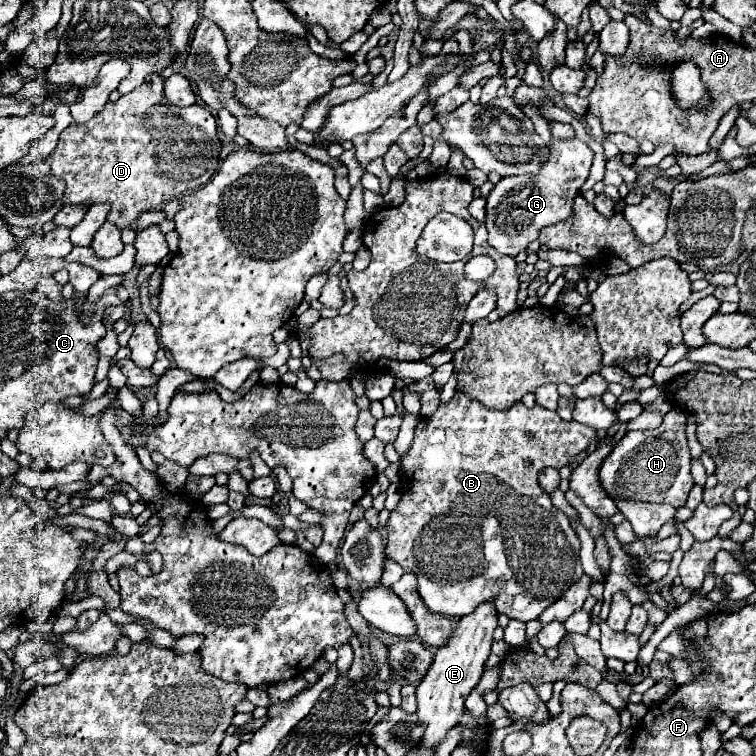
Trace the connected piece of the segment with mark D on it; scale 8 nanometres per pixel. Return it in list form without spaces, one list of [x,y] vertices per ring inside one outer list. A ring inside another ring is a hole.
[[[155,72],[153,76],[147,76],[145,82],[131,94],[119,96],[119,100],[105,104],[105,110],[93,116],[93,120],[85,124],[69,124],[61,132],[55,150],[45,158],[45,162],[51,166],[53,176],[59,176],[59,180],[65,182],[63,204],[89,206],[107,202],[111,206],[107,220],[121,230],[131,228],[137,232],[137,218],[143,212],[161,208],[185,192],[201,188],[201,184],[207,184],[215,176],[221,152],[215,116],[201,104],[191,108],[177,108],[169,104],[163,86],[165,78]]]

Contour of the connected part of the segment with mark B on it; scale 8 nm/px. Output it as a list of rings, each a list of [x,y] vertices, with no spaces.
[[[455,392],[433,416],[419,420],[411,448],[401,456],[401,500],[387,524],[385,554],[417,574],[417,590],[431,612],[461,618],[479,604],[491,602],[509,618],[535,620],[583,576],[577,560],[579,538],[569,518],[541,492],[537,474],[545,466],[567,466],[591,442],[597,442],[597,430],[575,420],[565,422],[555,410],[537,404],[525,408],[521,402],[507,412],[487,410],[477,400]]]

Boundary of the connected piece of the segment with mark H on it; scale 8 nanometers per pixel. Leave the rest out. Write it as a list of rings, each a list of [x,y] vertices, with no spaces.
[[[673,408],[665,414],[663,422],[655,430],[627,432],[613,452],[603,460],[599,468],[601,488],[615,500],[633,502],[663,502],[675,508],[685,506],[687,494],[693,486],[691,456],[685,438],[685,412]]]

